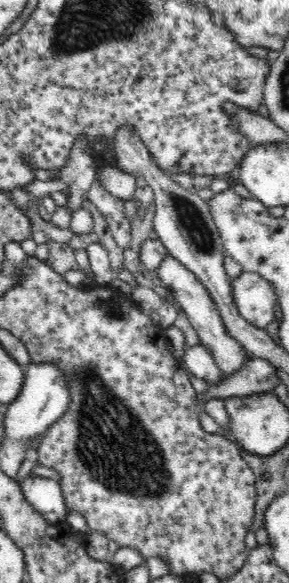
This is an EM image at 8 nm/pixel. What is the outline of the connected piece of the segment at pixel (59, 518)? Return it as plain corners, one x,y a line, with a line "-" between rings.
35,473
19,480
25,500
51,524
65,523
69,511
60,484

